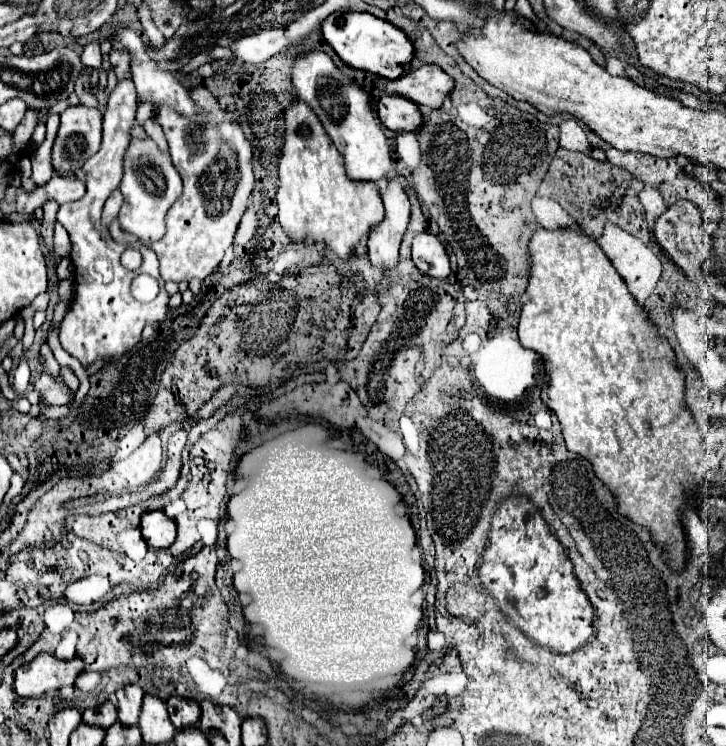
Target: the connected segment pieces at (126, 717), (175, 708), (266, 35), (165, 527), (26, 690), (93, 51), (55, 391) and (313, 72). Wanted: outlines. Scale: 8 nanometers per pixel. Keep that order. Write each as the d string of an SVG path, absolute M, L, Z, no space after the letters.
M136 684L124 686L116 692L116 696L118 696L118 720L120 720L120 724L126 728L138 726L140 706L142 706L142 698L144 698L142 688Z
M168 698L166 700L170 720L176 728L190 728L196 726L200 720L200 706L192 700L182 700L182 698Z
M272 28L272 30L262 30L258 34L252 34L252 36L244 36L238 42L234 42L230 48L242 62L262 64L290 46L292 42L286 36L284 28Z
M160 510L146 512L142 516L140 530L142 530L142 536L144 536L146 544L156 548L156 550L168 548L174 542L174 538L176 538L176 524L174 524L174 520L170 520Z
M38 654L30 664L24 664L24 666L20 666L16 670L16 674L14 674L14 690L16 690L16 694L20 698L42 698L48 692L60 690L64 684L74 686L76 678L82 672L84 672L84 662L78 656L74 660L70 660L70 662L62 662L52 654Z
M88 44L82 52L82 64L90 68L100 68L102 66L102 54L98 44Z
M40 374L36 380L34 380L34 388L42 394L42 404L48 404L48 406L60 406L60 404L68 404L70 402L70 394L66 390L66 386L62 382L56 382L52 376L48 374Z
M314 50L308 52L306 56L300 56L294 62L292 82L296 98L316 112L326 134L330 136L338 152L344 156L344 166L350 180L376 182L390 172L392 168L390 148L386 142L386 134L380 128L382 124L376 120L370 108L368 94L342 74L326 52Z

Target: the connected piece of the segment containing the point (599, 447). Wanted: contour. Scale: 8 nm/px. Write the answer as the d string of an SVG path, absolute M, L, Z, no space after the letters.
M538 228L534 232L534 236L528 242L528 250L530 250L530 280L528 280L528 302L522 306L520 312L520 324L518 324L518 338L520 344L524 348L530 348L534 352L538 352L544 360L544 368L548 374L548 386L542 390L542 400L544 404L558 416L560 424L562 424L562 434L564 434L564 442L566 448L570 452L580 454L582 458L586 458L596 476L612 490L612 494L616 496L618 502L618 510L620 514L628 516L630 520L646 526L652 532L652 538L658 544L666 544L668 548L668 560L672 564L672 568L682 568L684 566L684 530L680 524L680 508L684 504L692 504L692 500L688 498L688 494L692 492L692 488L696 488L698 484L702 484L706 480L706 472L710 470L708 466L708 454L704 448L704 436L698 430L698 426L694 424L694 418L690 414L690 410L684 408L684 374L676 368L674 364L674 350L668 346L668 342L664 338L660 338L654 330L654 324L648 322L648 316L644 312L644 308L630 296L624 280L618 276L618 272L614 270L612 262L608 260L608 256L602 252L602 248L598 246L598 242L578 230L572 228L558 228L558 230L546 230L546 228Z

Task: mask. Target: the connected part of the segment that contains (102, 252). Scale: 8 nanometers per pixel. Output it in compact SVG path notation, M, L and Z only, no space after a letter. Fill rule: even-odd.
M130 78L120 80L110 98L104 112L104 132L100 150L88 158L82 166L86 172L86 194L76 202L66 202L58 210L58 222L68 230L72 240L70 260L74 264L72 282L76 286L70 308L61 322L59 340L62 347L74 358L88 366L102 358L114 358L126 354L134 344L140 342L140 334L148 324L160 324L168 310L168 294L164 290L164 282L158 274L158 258L152 250L146 248L146 260L138 270L126 270L120 264L120 254L128 248L126 244L114 242L108 234L102 234L100 214L106 198L112 190L118 188L122 180L122 160L132 140L130 130L136 120L136 88ZM138 274L150 274L160 282L160 294L148 302L140 304L130 294L130 282Z

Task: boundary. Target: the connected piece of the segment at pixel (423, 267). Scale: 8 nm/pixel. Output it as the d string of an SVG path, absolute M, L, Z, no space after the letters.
M420 232L412 242L412 262L416 268L432 278L446 278L450 274L450 260L442 242L428 234Z

